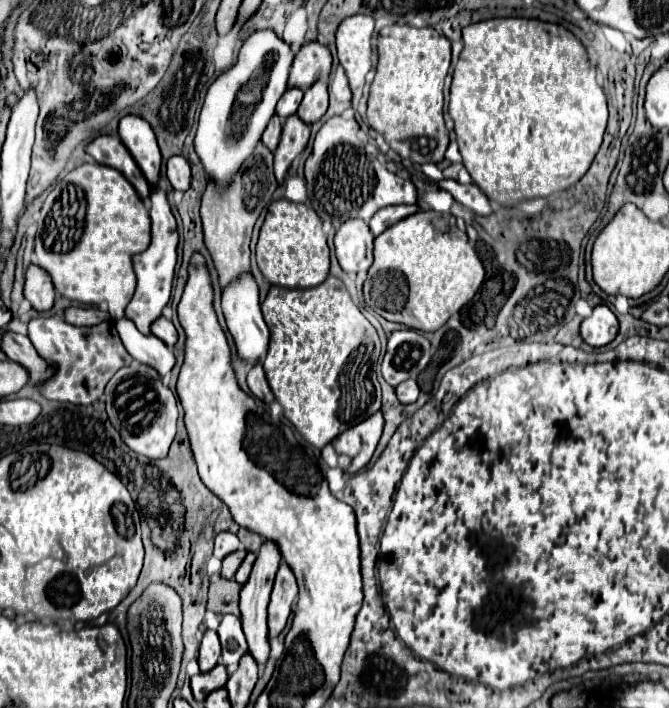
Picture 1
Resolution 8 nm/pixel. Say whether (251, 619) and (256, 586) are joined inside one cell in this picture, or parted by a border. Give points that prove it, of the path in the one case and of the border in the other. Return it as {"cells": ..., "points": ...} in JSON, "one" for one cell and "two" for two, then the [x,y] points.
{"cells":"one","points":[[253,603]]}

